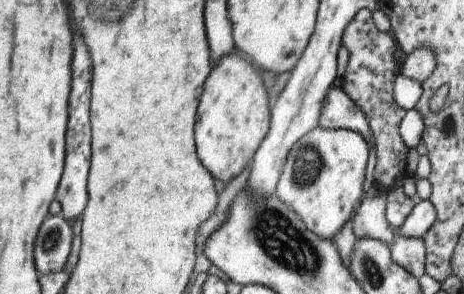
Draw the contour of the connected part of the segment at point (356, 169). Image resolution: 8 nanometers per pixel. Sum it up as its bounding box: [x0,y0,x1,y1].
[274,125,367,240]

